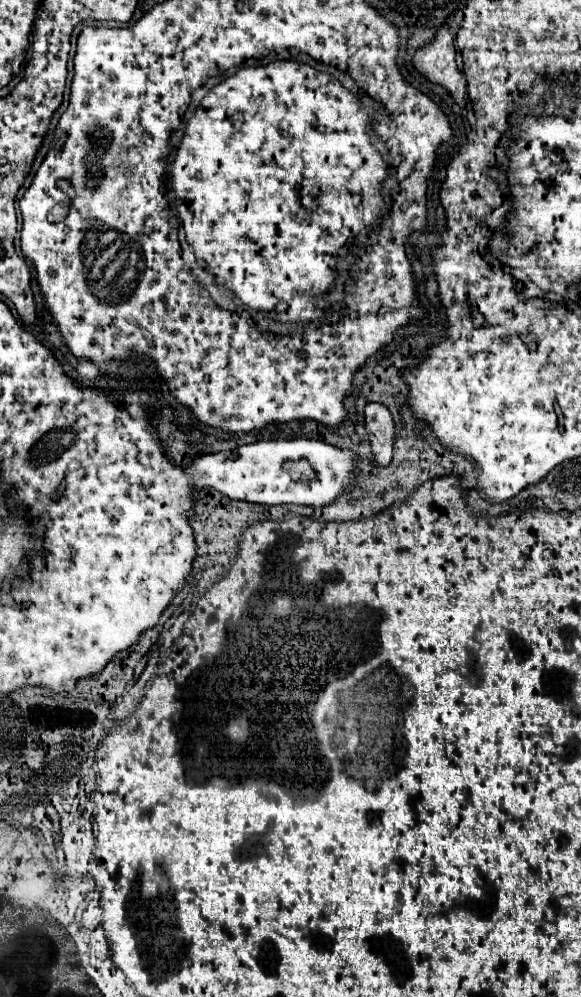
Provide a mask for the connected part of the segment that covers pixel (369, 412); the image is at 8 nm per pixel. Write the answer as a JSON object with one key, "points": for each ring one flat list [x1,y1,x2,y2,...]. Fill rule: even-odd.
{"points":[[370,402,364,408,364,426,372,446,372,458,376,466,388,466,392,460,394,420,386,406]]}

